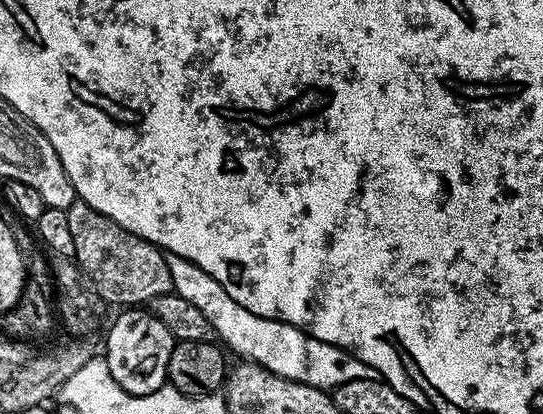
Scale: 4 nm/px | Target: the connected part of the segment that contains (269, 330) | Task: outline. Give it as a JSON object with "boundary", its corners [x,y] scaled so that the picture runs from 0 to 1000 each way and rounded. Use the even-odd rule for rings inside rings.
{"boundary":[[[311,609],[306,616],[306,643],[313,643],[317,703],[326,705],[343,729],[357,742],[387,778],[392,804],[414,843],[431,848],[442,865],[455,865],[462,877],[479,879],[490,894],[512,903],[529,918],[569,928],[580,937],[610,942],[637,923],[687,906],[685,889],[637,845],[608,826],[586,826],[586,816],[569,812],[556,792],[543,792],[517,773],[499,773],[460,758],[453,739],[438,739],[416,700],[379,652],[357,633]]]}

